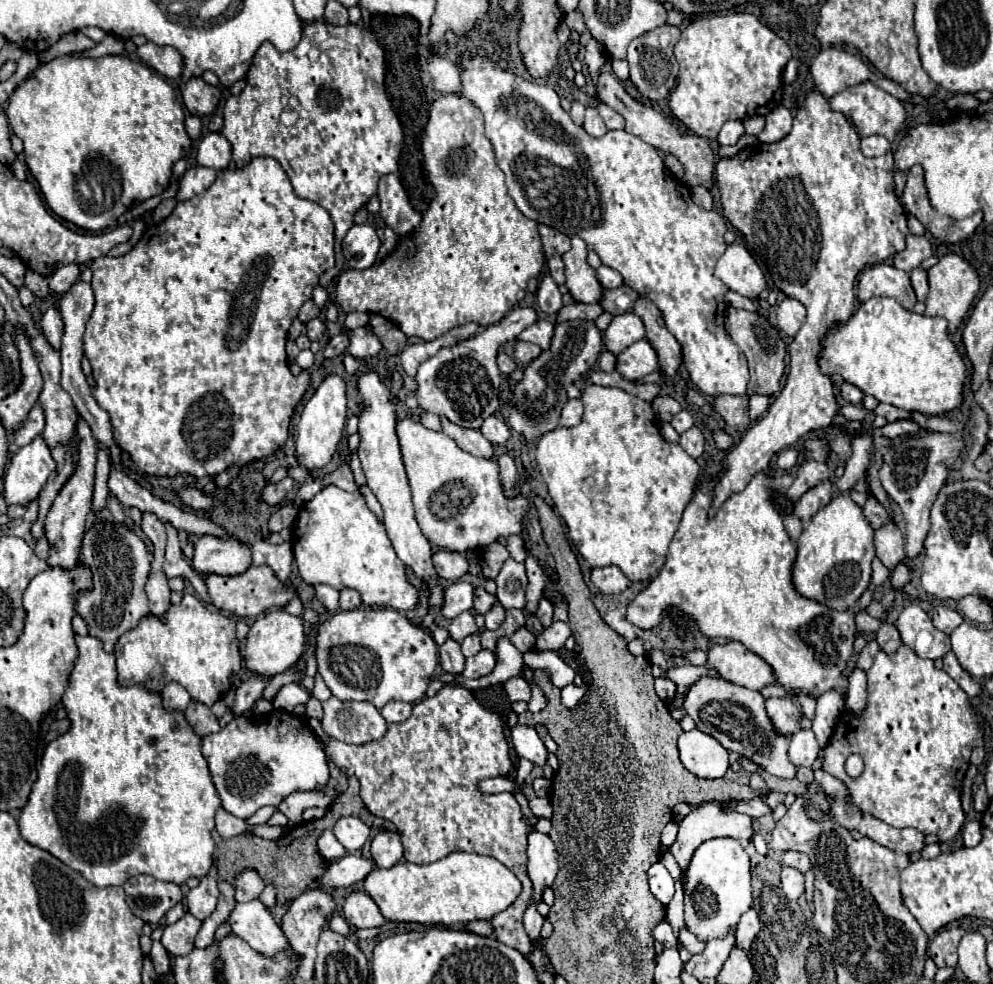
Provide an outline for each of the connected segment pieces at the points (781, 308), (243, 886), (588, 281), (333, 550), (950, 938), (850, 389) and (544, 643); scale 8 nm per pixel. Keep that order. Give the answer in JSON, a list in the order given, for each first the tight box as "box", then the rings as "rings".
[{"box":[777,297,805,335],"rings":[[[785,297],[781,303],[777,303],[777,325],[781,331],[785,331],[787,335],[795,335],[801,325],[803,325],[803,319],[805,319],[805,313],[801,307],[791,307],[789,309],[789,303],[799,303],[791,297]]]},{"box":[235,867,265,901],"rings":[[[247,867],[235,875],[235,901],[251,901],[257,899],[265,889],[261,875]]]},{"box":[563,237,603,303],"rings":[[[571,237],[571,251],[563,255],[565,261],[565,287],[571,297],[581,303],[599,303],[603,287],[595,277],[595,269],[587,263],[587,245],[581,237]]]},{"box":[291,485,419,611],"rings":[[[325,485],[299,509],[291,545],[297,569],[305,583],[325,583],[333,589],[355,589],[365,607],[393,607],[411,611],[419,605],[419,589],[407,579],[407,567],[397,557],[385,527],[369,511],[359,491],[347,493],[337,485]]]},{"box":[929,927,967,967],"rings":[[[961,927],[955,929],[941,929],[935,933],[935,937],[929,941],[929,957],[935,961],[937,967],[953,967],[957,965],[957,945],[959,939],[967,931]]]},{"box":[841,383,863,405],"rings":[[[843,383],[843,385],[841,385],[841,397],[843,397],[845,401],[857,405],[857,403],[863,401],[863,391],[857,389],[857,387],[851,385],[851,383]]]},{"box":[535,621,571,651],"rings":[[[553,621],[551,627],[547,627],[543,633],[537,635],[535,647],[539,647],[539,651],[557,651],[565,645],[569,635],[571,635],[571,629],[567,623]]]}]

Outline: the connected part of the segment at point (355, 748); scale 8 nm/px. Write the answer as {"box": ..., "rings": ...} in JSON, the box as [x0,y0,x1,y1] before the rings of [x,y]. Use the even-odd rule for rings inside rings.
{"box":[325,685,533,959],"rings":[[[443,685],[437,695],[415,703],[409,719],[389,723],[379,741],[347,745],[337,739],[329,739],[325,751],[339,769],[347,775],[351,775],[351,771],[357,775],[361,783],[361,799],[367,809],[373,815],[395,823],[401,833],[407,861],[429,865],[453,851],[467,851],[491,855],[517,875],[523,883],[521,895],[511,907],[497,913],[489,923],[497,941],[517,949],[529,959],[533,953],[533,943],[525,933],[523,913],[531,905],[533,897],[525,853],[527,835],[533,827],[525,823],[521,805],[515,801],[513,793],[483,795],[477,789],[481,779],[507,775],[513,769],[513,761],[503,735],[503,721],[497,713],[489,713],[481,705],[451,705],[469,703],[469,697],[471,691],[467,689]],[[419,779],[423,779],[423,783],[409,783]]]}

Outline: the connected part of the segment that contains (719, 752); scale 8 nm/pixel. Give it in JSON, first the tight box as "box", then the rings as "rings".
{"box":[677,729,729,777],"rings":[[[693,729],[689,733],[681,733],[677,739],[677,749],[681,763],[697,777],[723,777],[729,769],[727,749],[711,735]]]}

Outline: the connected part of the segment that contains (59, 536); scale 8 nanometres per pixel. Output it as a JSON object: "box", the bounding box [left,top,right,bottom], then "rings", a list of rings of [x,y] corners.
{"box":[45,417,97,569],"rings":[[[77,417],[75,423],[77,437],[79,437],[79,461],[75,465],[73,475],[67,479],[67,483],[61,487],[59,495],[55,497],[47,517],[45,517],[45,537],[49,541],[49,567],[61,567],[61,569],[73,569],[77,565],[79,547],[87,523],[87,515],[91,511],[91,497],[93,497],[93,479],[95,479],[95,453],[97,453],[97,441],[91,435],[91,429],[83,417]]]}

